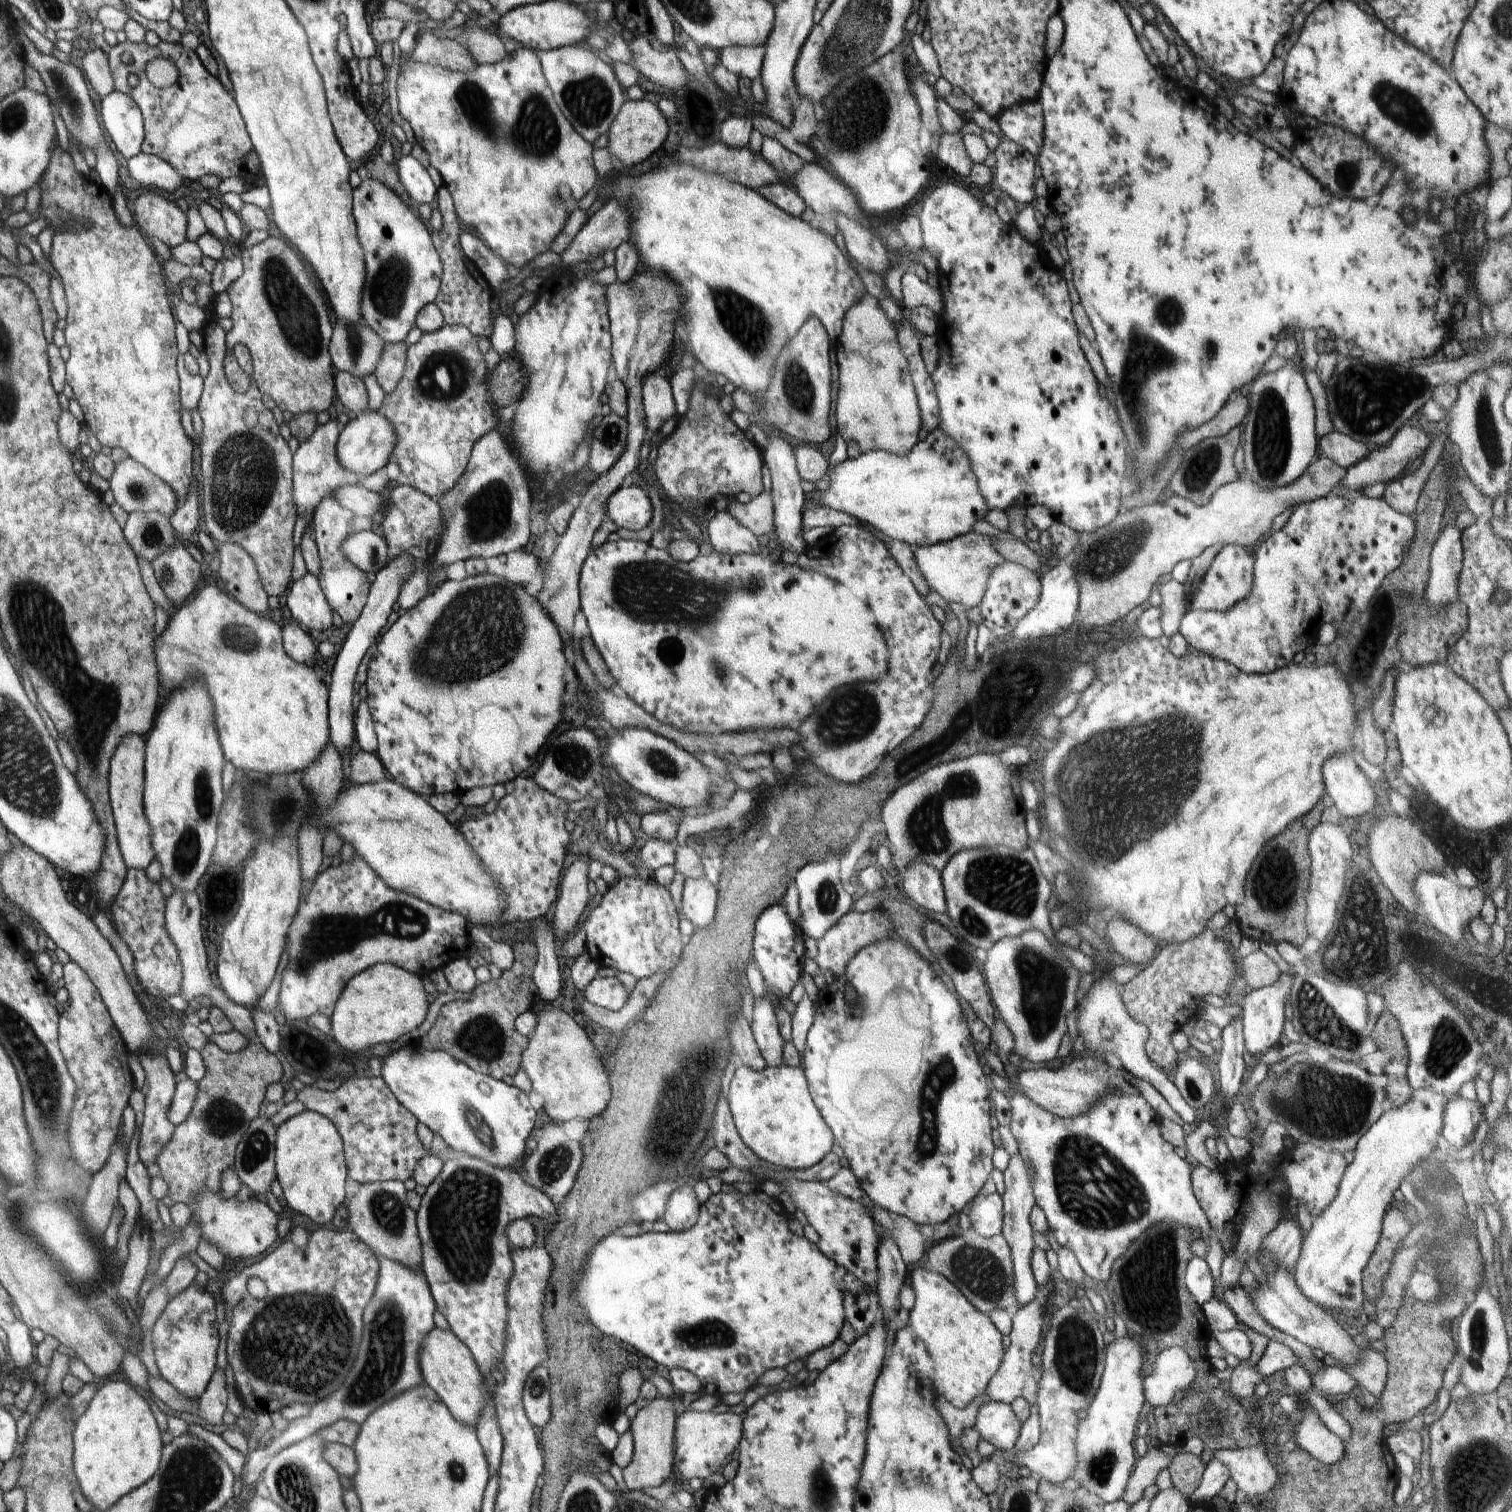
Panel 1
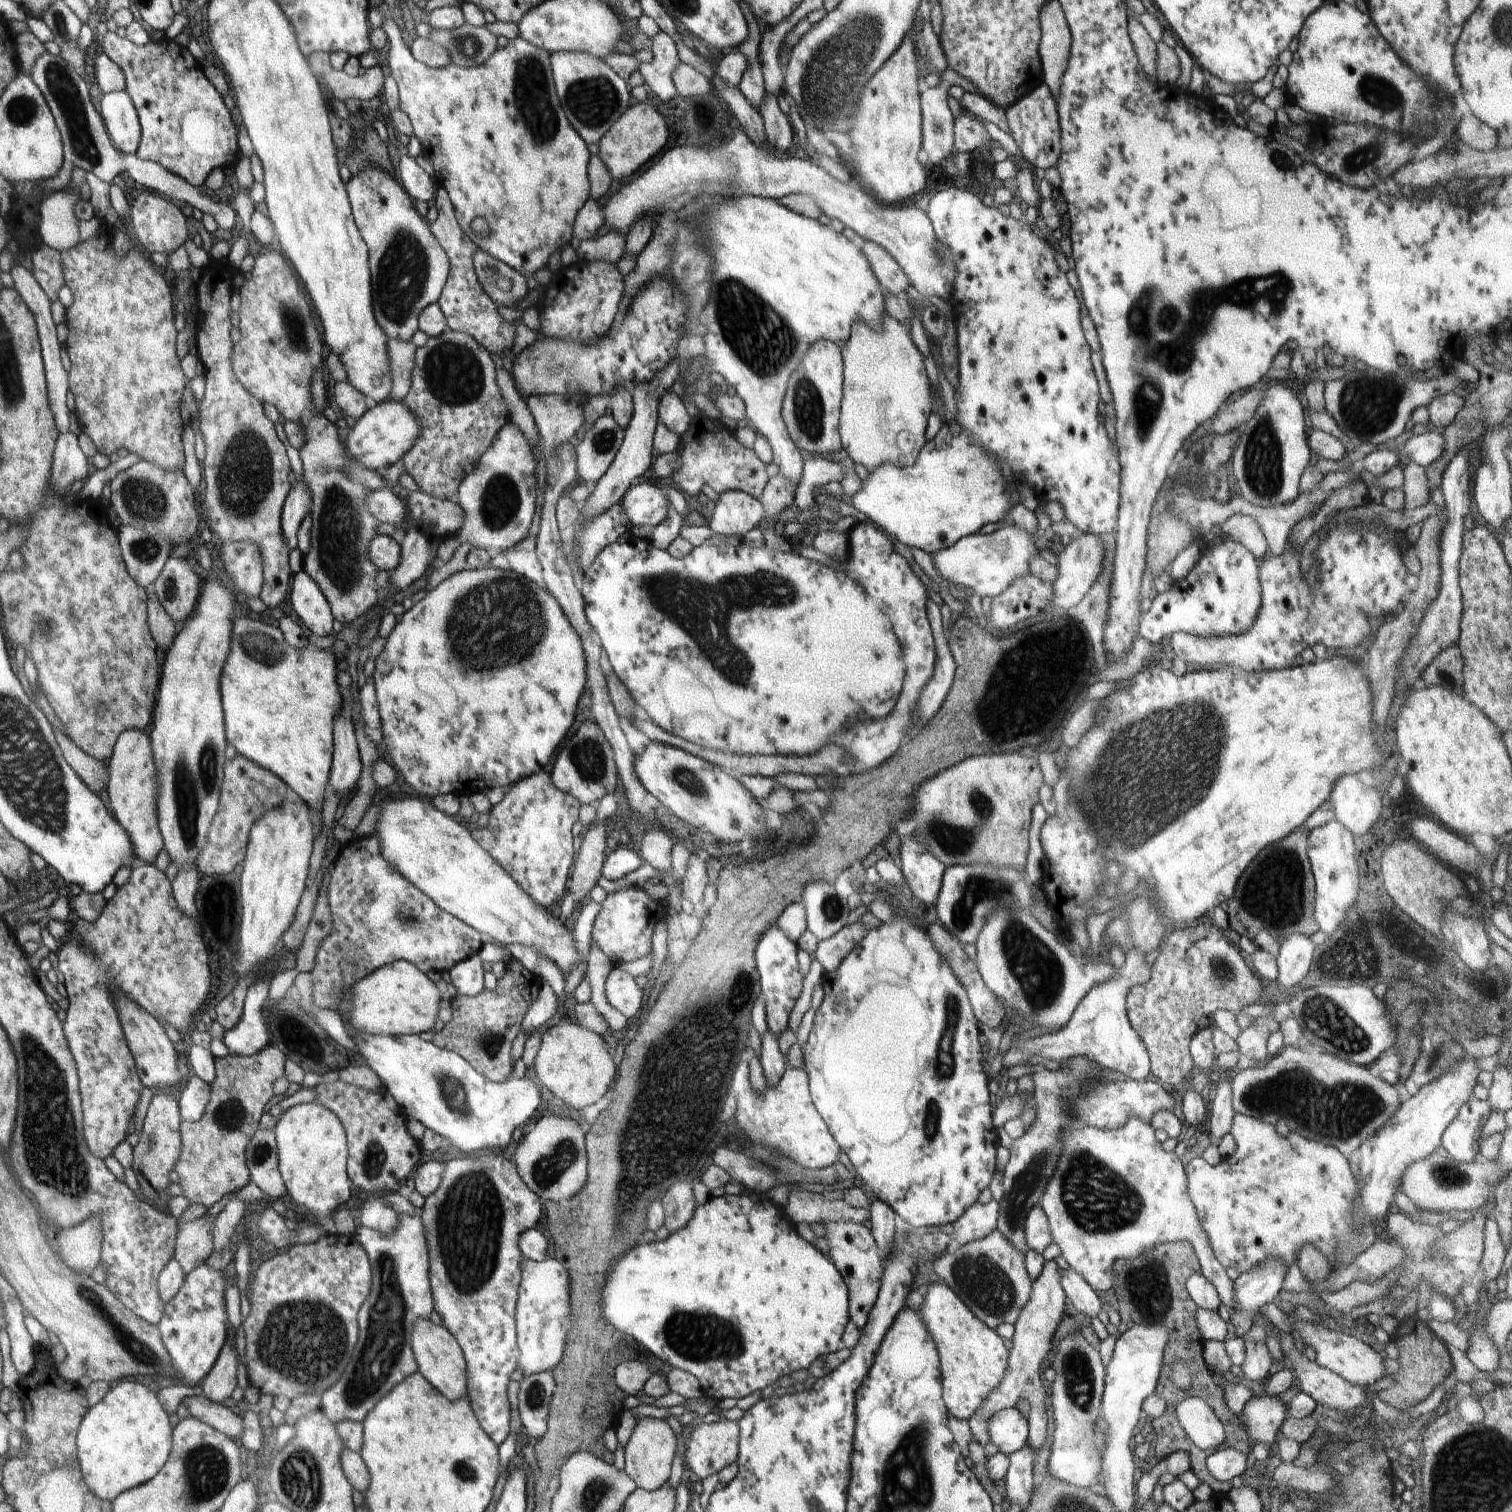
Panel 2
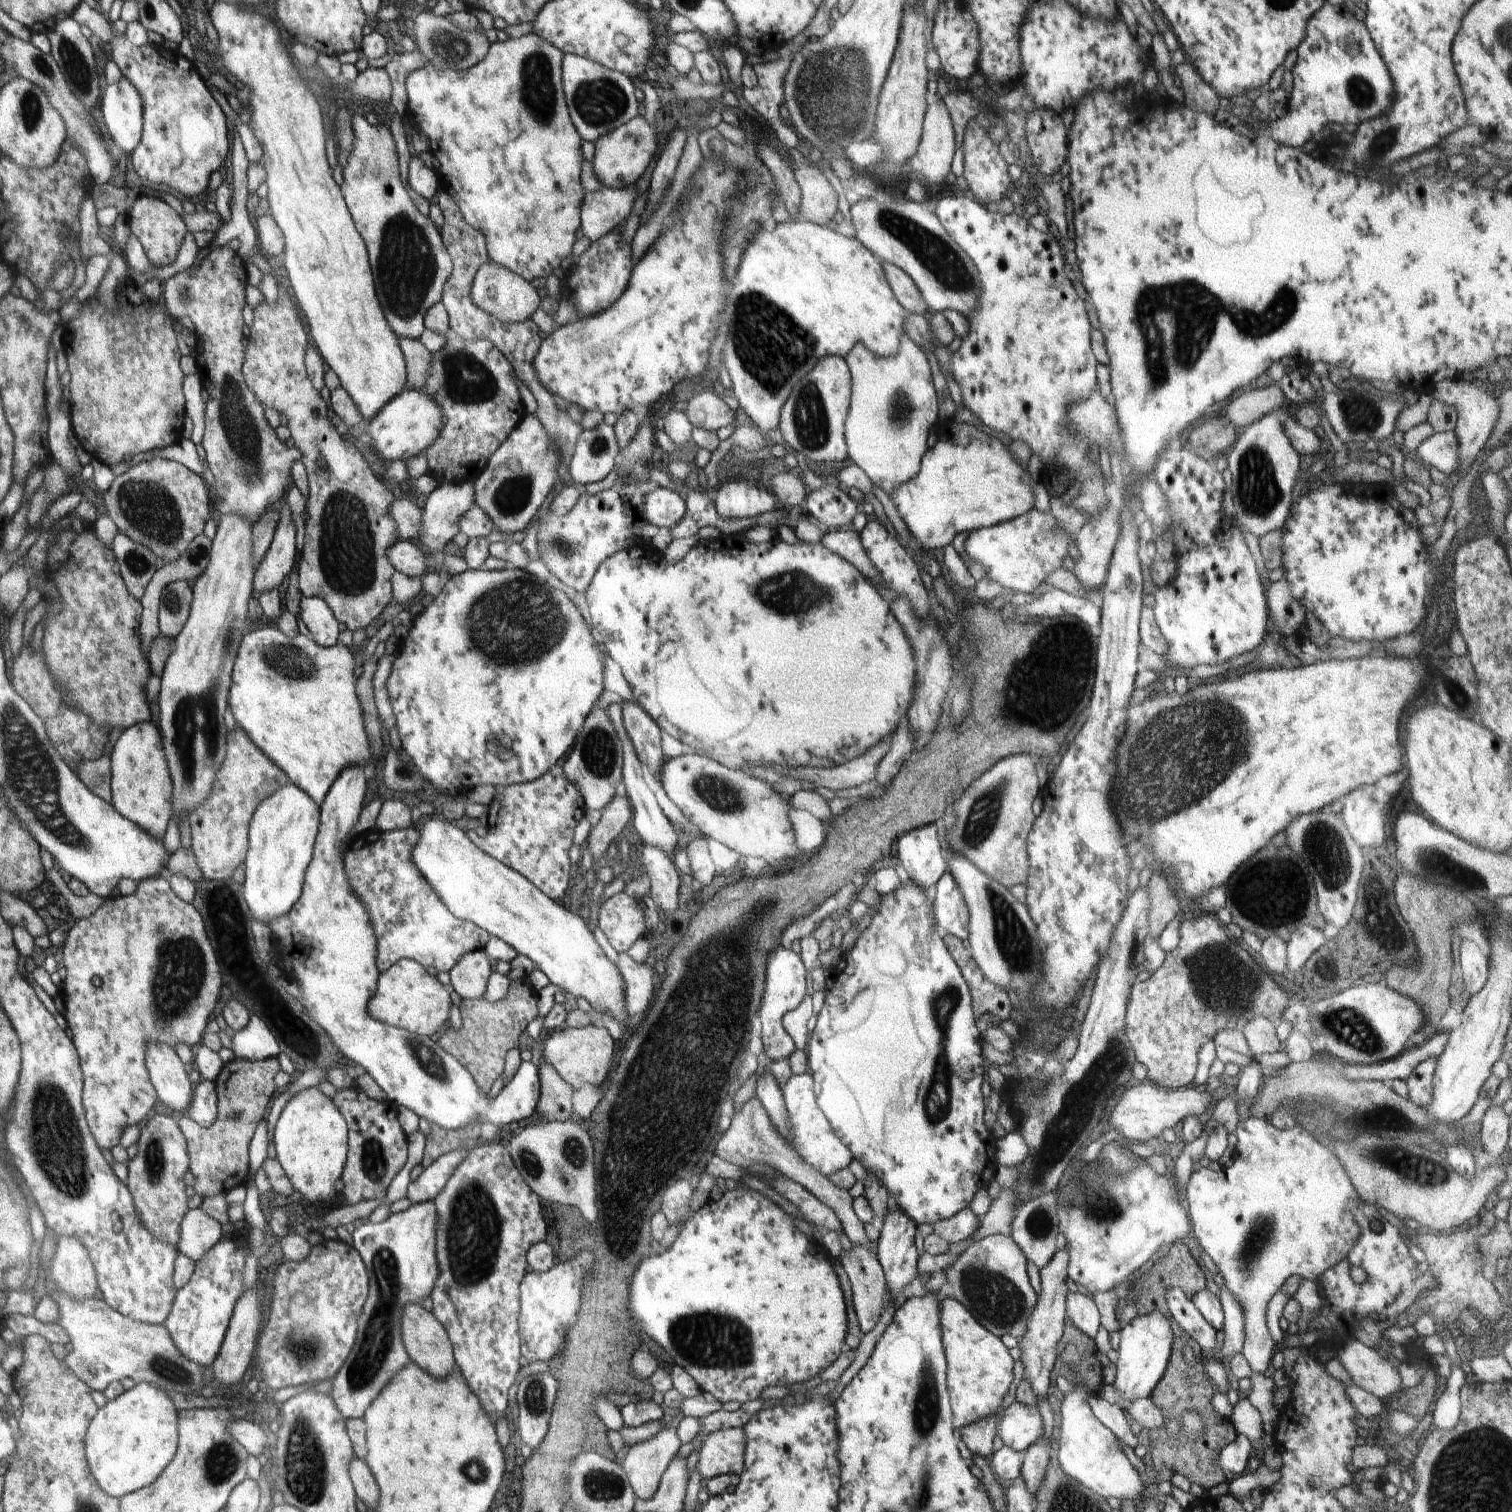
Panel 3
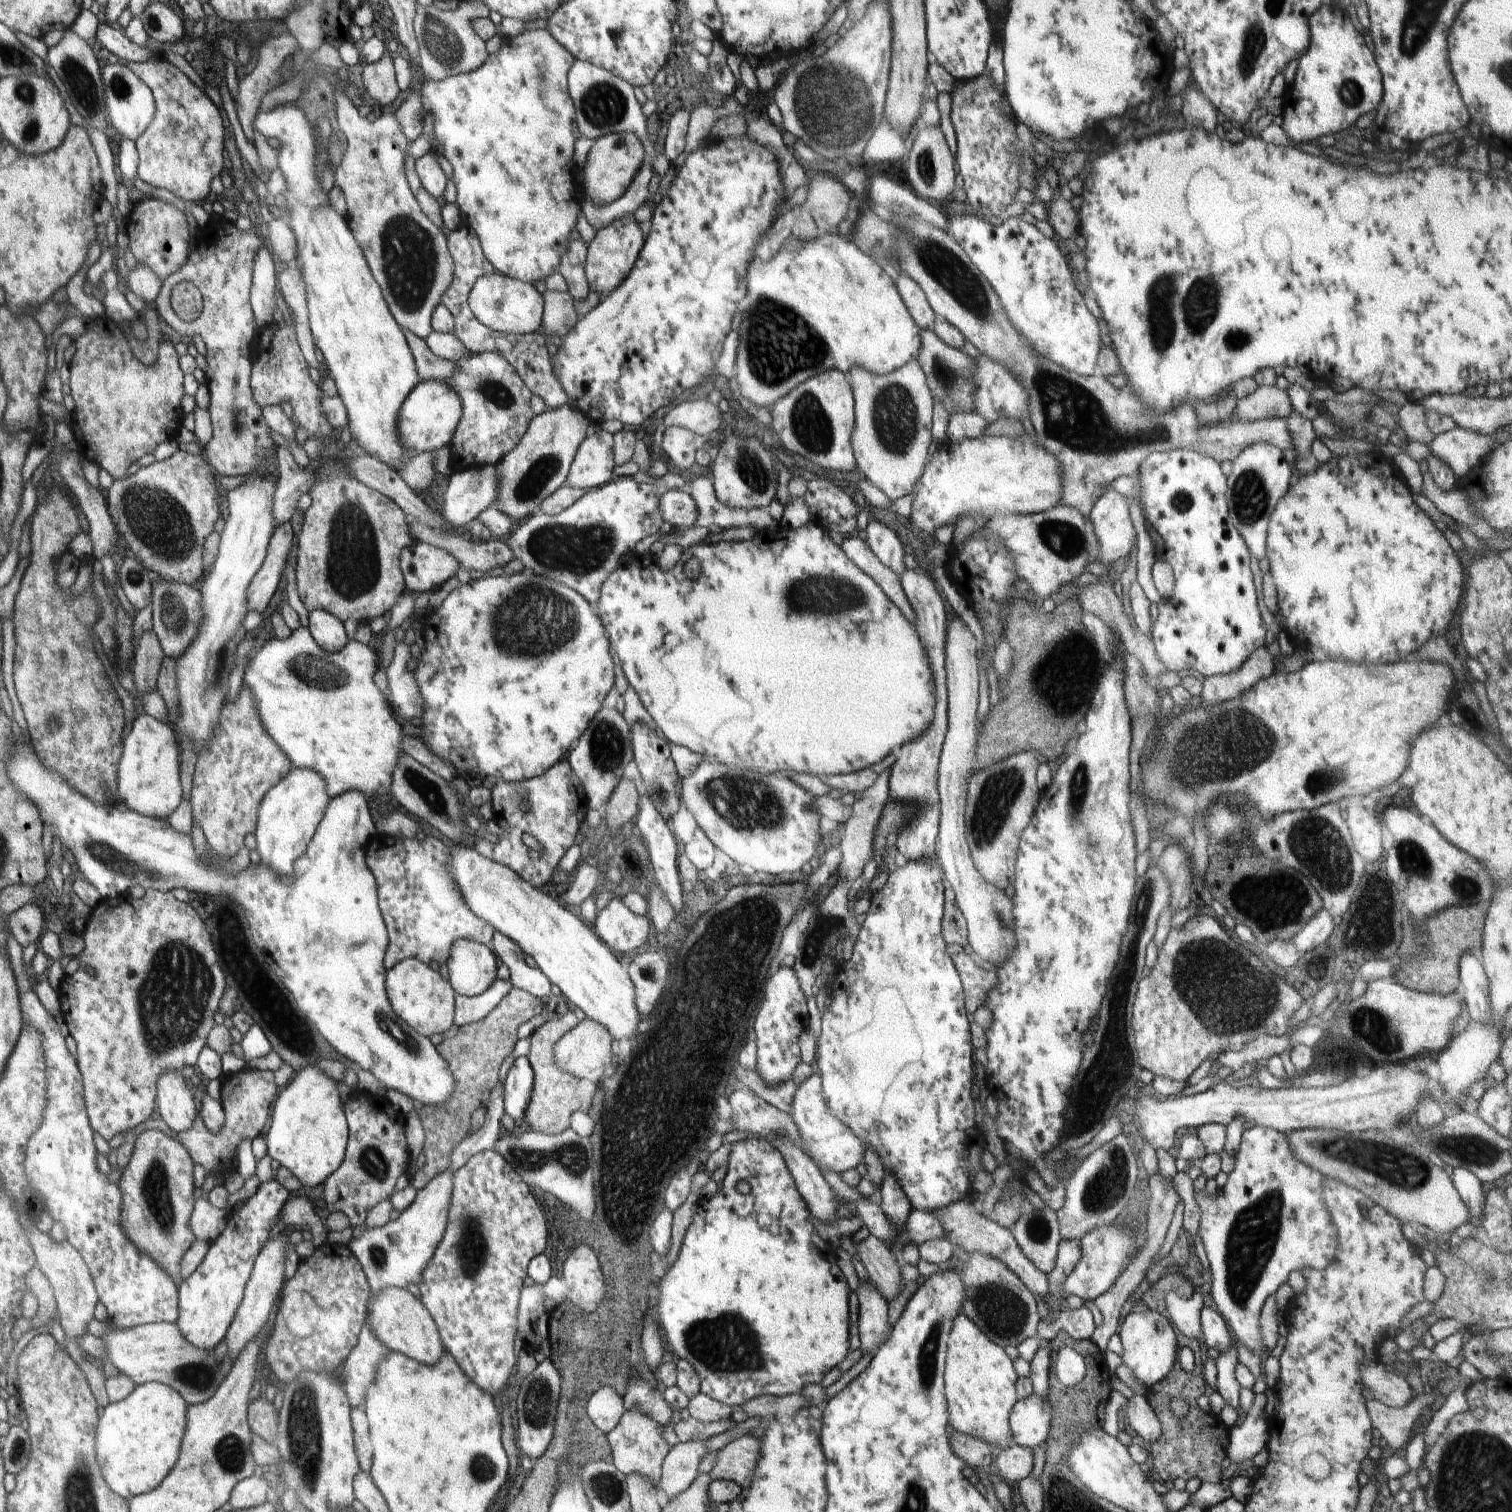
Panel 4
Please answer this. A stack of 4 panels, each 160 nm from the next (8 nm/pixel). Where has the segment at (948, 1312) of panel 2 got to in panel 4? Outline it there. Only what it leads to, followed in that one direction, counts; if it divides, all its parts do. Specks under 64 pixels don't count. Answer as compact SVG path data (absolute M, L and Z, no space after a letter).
M960 1312L957 1315L947 1340L945 1373L943 1374L949 1426L954 1431L995 1445L1000 1450L1014 1443L1009 1416L1012 1407L1019 1399L1015 1389L1015 1382L1019 1376L1016 1375L1012 1362L1005 1349L992 1342L964 1313Z

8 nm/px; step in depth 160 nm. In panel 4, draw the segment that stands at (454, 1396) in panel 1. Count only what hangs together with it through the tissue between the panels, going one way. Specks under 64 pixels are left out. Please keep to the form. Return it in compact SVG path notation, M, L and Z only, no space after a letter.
M385 1286L375 1293L371 1292L365 1324L387 1349L405 1354L423 1365L438 1362L445 1349L436 1323L413 1289Z

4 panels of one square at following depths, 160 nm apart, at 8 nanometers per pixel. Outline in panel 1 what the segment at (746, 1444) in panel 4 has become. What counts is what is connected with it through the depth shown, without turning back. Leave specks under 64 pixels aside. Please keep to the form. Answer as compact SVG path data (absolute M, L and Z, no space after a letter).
M680 1409L675 1422L674 1467L686 1480L702 1478L708 1480L716 1473L722 1461L726 1460L742 1438L743 1419L731 1412L715 1414L704 1411L685 1411Z

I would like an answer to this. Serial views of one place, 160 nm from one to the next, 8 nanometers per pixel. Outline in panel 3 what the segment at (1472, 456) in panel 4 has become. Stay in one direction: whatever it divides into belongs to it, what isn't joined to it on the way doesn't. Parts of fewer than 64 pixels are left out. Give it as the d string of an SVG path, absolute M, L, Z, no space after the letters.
M1455 431L1435 432L1418 446L1415 456L1450 476L1461 470L1459 442Z

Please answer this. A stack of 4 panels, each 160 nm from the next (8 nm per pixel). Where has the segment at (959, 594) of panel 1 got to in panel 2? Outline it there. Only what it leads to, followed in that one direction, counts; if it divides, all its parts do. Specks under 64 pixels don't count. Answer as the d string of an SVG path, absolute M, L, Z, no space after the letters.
M1013 524L1000 528L987 535L971 534L961 538L951 547L932 555L933 564L942 573L942 577L954 583L954 590L960 594L978 594L997 597L1012 583L1029 572L1032 558L1039 556L1034 541L1036 532L1031 535L1026 529Z

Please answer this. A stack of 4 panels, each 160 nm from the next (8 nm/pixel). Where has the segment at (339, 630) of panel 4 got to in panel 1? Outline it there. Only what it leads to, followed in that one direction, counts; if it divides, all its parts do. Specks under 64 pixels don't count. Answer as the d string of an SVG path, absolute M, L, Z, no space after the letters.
M306 573L294 581L288 592L287 605L293 617L317 637L318 632L323 637L333 625L332 607L313 574Z

